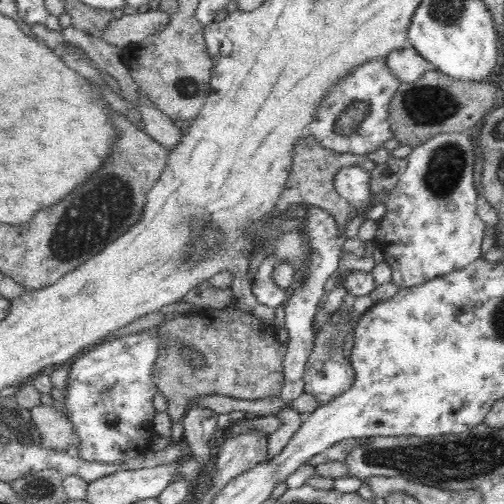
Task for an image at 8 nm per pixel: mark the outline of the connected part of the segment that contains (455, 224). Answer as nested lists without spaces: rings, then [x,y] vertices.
[[[470,132],[438,134],[413,147],[407,156],[407,165],[395,188],[377,198],[384,205],[386,214],[378,220],[373,242],[384,254],[383,261],[392,269],[391,281],[398,288],[424,284],[429,280],[446,276],[466,268],[480,258],[484,240],[485,222],[478,216],[477,196],[474,187],[474,166],[476,166],[474,142]]]

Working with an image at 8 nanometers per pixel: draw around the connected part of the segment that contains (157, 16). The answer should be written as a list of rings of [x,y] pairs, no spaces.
[[[157,5],[144,13],[124,14],[121,18],[108,18],[106,24],[92,30],[94,37],[110,45],[125,48],[129,43],[144,40],[168,24],[170,15],[160,11]]]

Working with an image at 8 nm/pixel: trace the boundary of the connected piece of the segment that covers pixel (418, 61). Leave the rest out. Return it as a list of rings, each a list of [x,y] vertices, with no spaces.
[[[412,46],[389,52],[385,57],[386,65],[390,73],[400,81],[400,83],[413,83],[420,80],[426,71],[434,71],[432,63],[422,58],[418,51]]]

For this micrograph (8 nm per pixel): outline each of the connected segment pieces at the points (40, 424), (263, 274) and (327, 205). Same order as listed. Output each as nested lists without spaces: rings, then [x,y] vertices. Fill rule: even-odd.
[[[40,404],[30,409],[30,412],[42,437],[43,446],[66,451],[66,446],[78,442],[78,437],[72,430],[72,423],[62,411],[58,411],[54,406]]]
[[[266,257],[265,261],[258,267],[256,274],[251,280],[252,295],[260,304],[265,304],[270,308],[286,304],[289,295],[286,291],[282,291],[274,282],[273,272],[276,266],[276,261],[272,257]]]
[[[306,132],[295,146],[290,176],[276,206],[273,208],[273,216],[278,219],[285,219],[284,212],[286,212],[286,208],[291,204],[316,205],[328,211],[336,219],[336,227],[341,230],[341,238],[344,238],[345,227],[350,220],[348,214],[350,214],[352,208],[348,202],[342,200],[338,191],[336,191],[333,183],[334,174],[338,172],[339,168],[354,166],[363,160],[366,160],[366,158],[361,155],[330,150],[322,146],[320,141],[316,140],[310,132]]]

